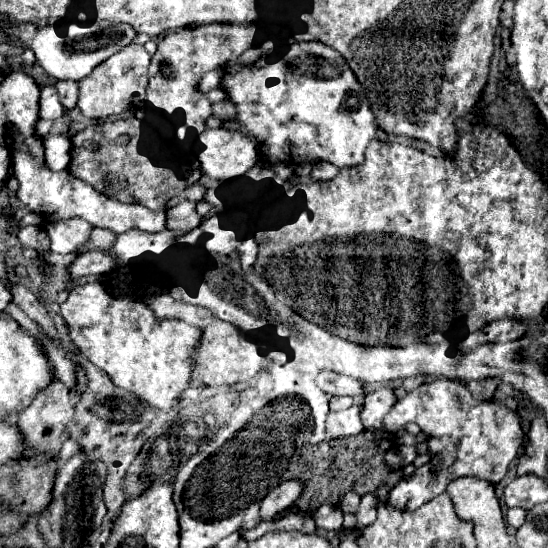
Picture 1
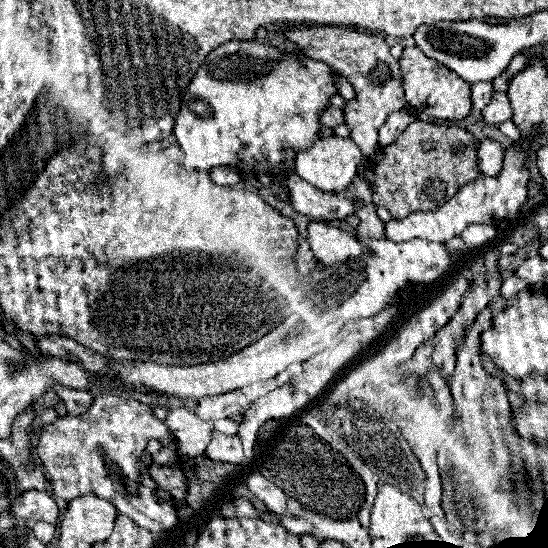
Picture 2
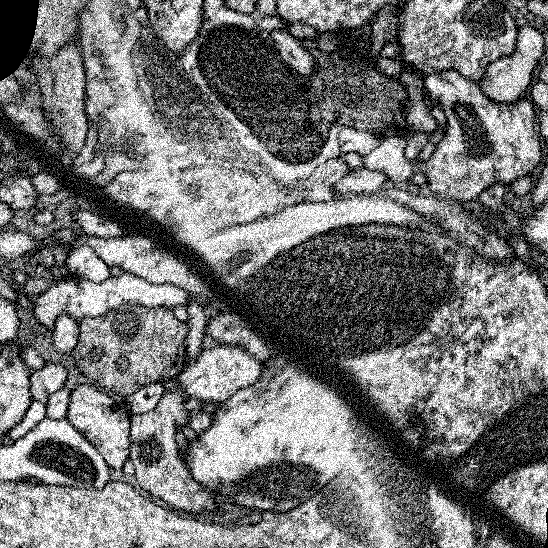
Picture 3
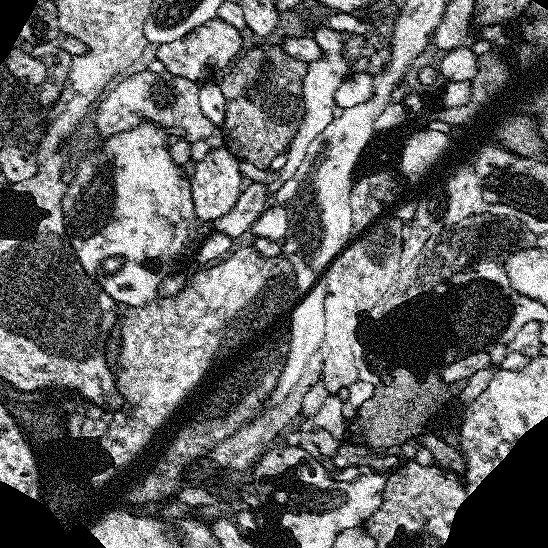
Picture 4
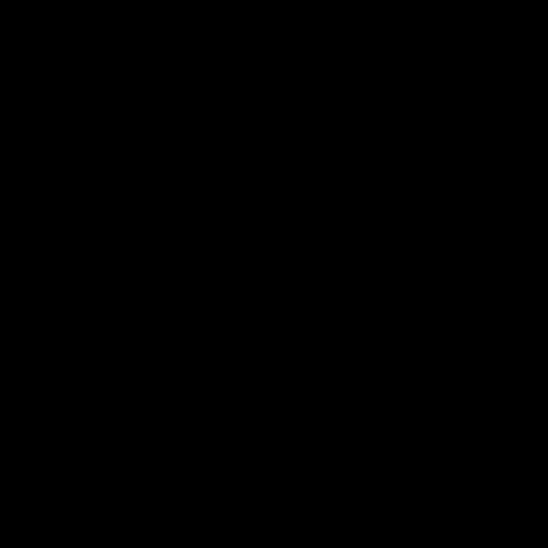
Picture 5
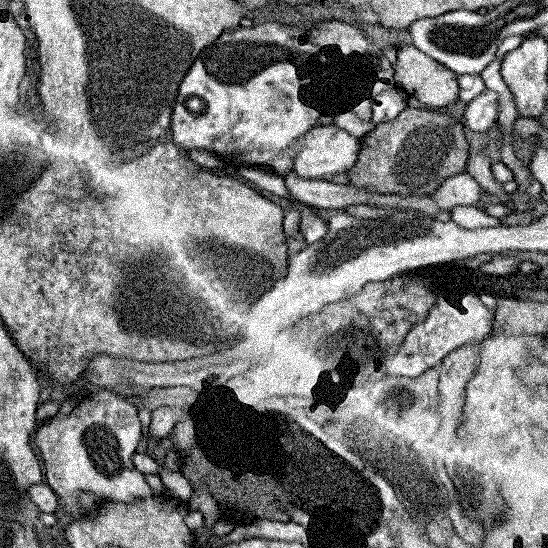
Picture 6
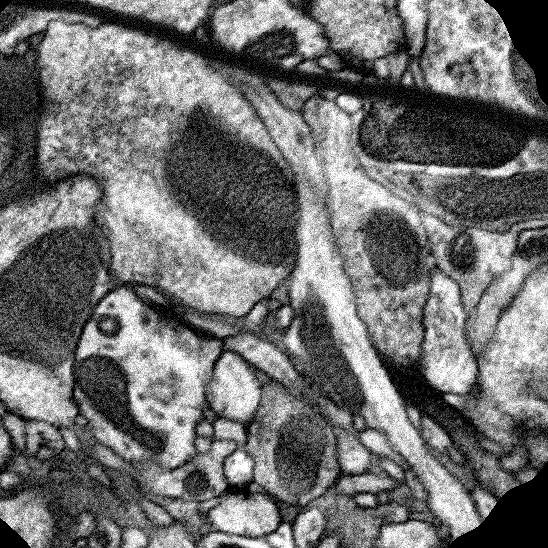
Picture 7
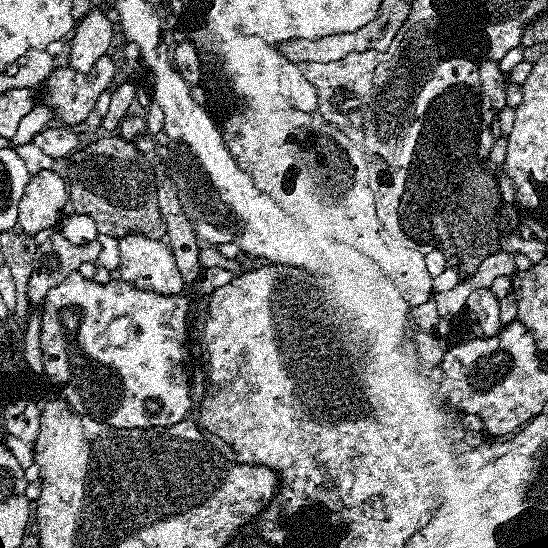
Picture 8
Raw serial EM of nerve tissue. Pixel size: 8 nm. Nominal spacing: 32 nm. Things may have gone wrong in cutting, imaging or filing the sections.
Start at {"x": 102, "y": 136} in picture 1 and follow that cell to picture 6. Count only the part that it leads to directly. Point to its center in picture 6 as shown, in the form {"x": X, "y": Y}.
{"x": 413, "y": 155}

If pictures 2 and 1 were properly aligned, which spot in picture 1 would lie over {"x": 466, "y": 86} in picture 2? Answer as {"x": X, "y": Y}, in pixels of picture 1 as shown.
{"x": 81, "y": 84}

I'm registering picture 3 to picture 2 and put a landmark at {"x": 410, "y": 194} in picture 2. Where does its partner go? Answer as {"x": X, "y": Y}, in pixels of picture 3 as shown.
{"x": 149, "y": 325}

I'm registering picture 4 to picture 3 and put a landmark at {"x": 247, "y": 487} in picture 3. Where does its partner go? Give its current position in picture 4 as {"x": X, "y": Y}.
{"x": 100, "y": 179}

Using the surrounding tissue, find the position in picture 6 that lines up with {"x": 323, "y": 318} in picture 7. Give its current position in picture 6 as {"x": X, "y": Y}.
{"x": 346, "y": 255}

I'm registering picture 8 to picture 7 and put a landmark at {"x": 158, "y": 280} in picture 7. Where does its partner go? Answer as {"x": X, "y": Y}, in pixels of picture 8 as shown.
{"x": 215, "y": 383}

